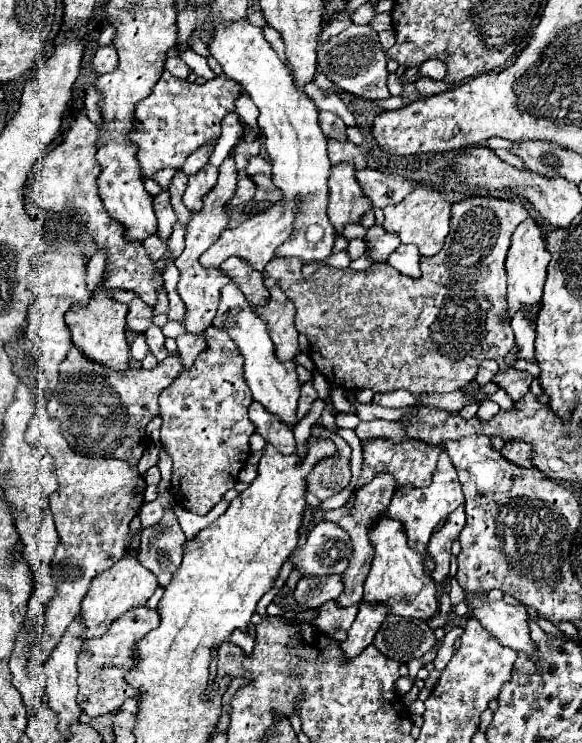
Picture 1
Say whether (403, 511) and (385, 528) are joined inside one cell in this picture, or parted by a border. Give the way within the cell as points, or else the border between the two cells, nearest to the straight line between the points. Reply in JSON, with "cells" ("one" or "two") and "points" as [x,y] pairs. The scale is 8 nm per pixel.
{"cells":"two","points":[[386,512],[390,518],[397,519],[398,522],[402,523],[402,526],[405,526],[408,544],[413,551],[424,557],[424,566],[427,570]]}

